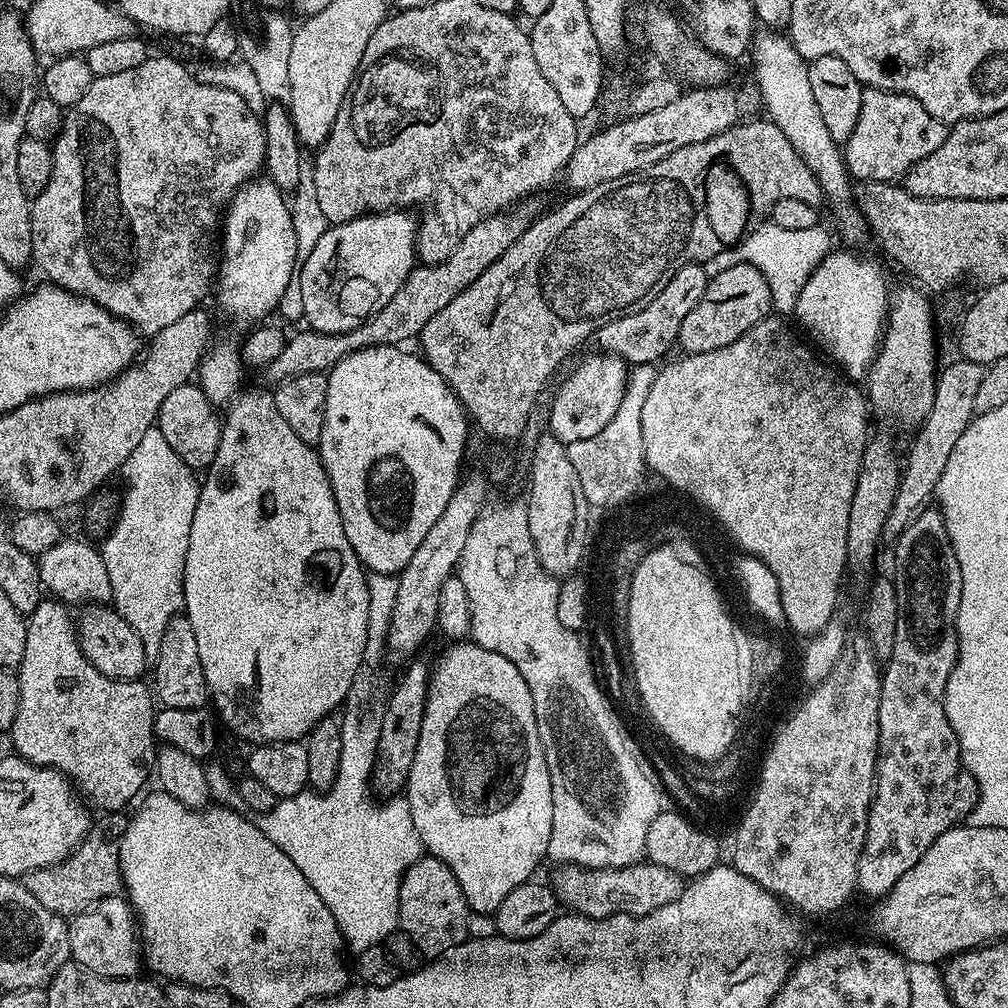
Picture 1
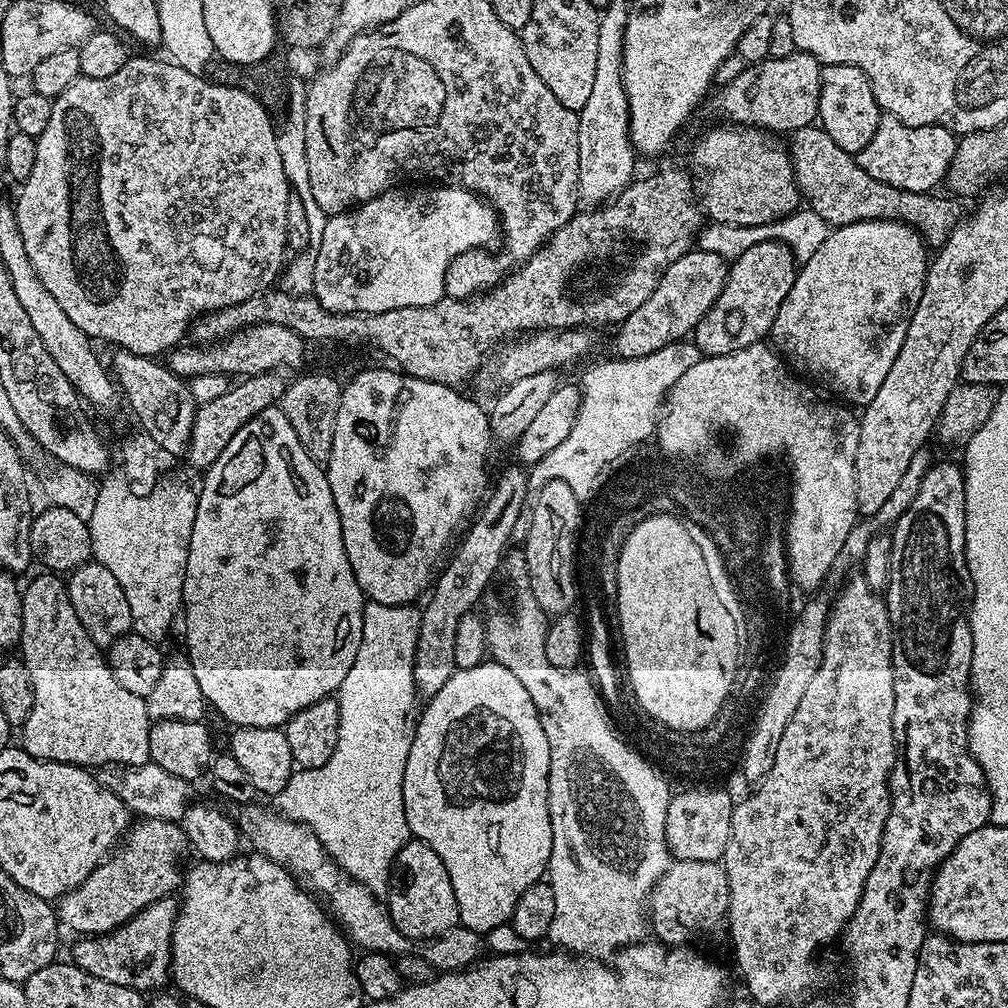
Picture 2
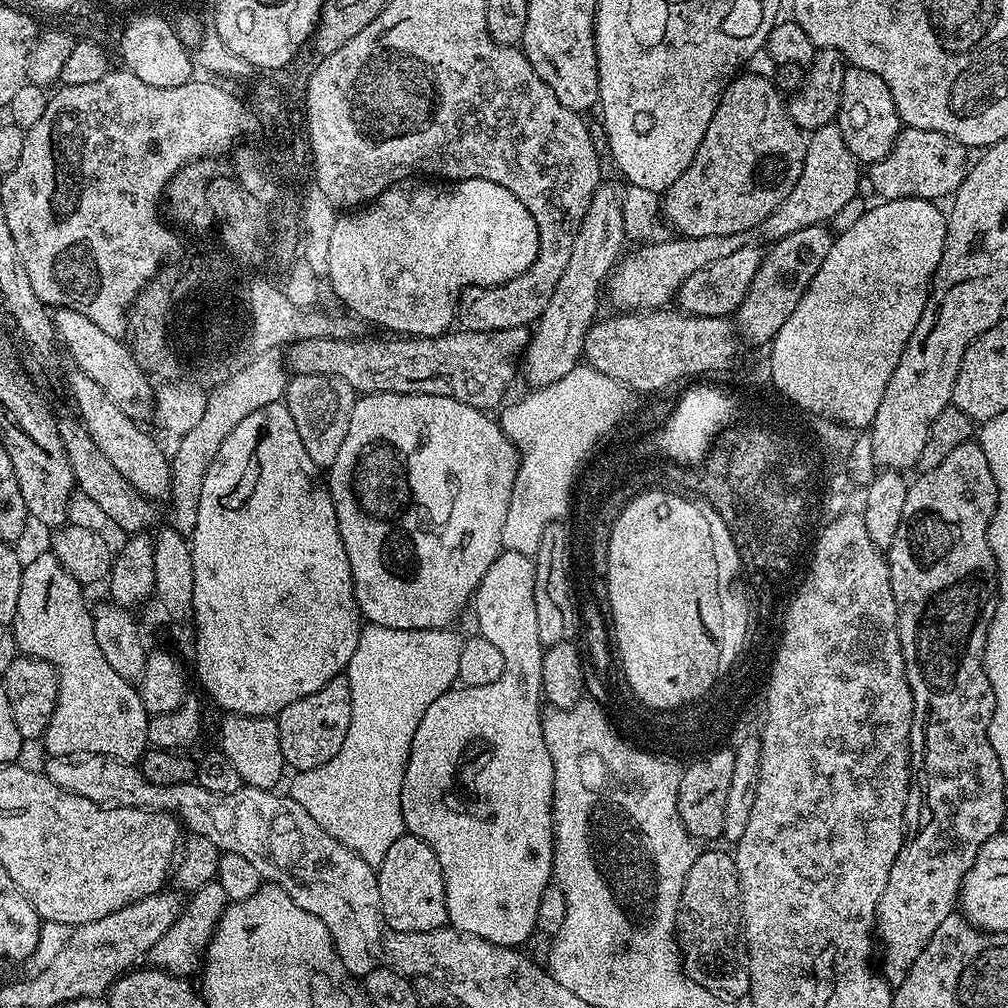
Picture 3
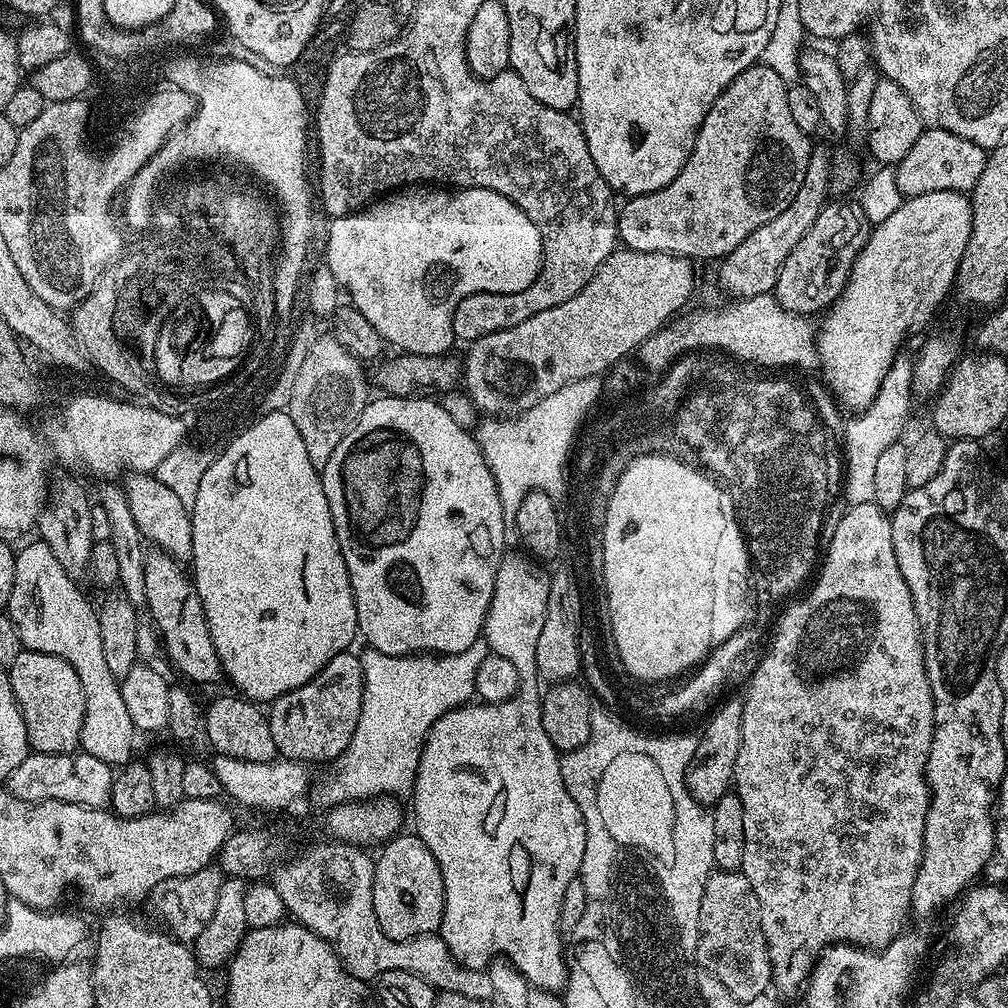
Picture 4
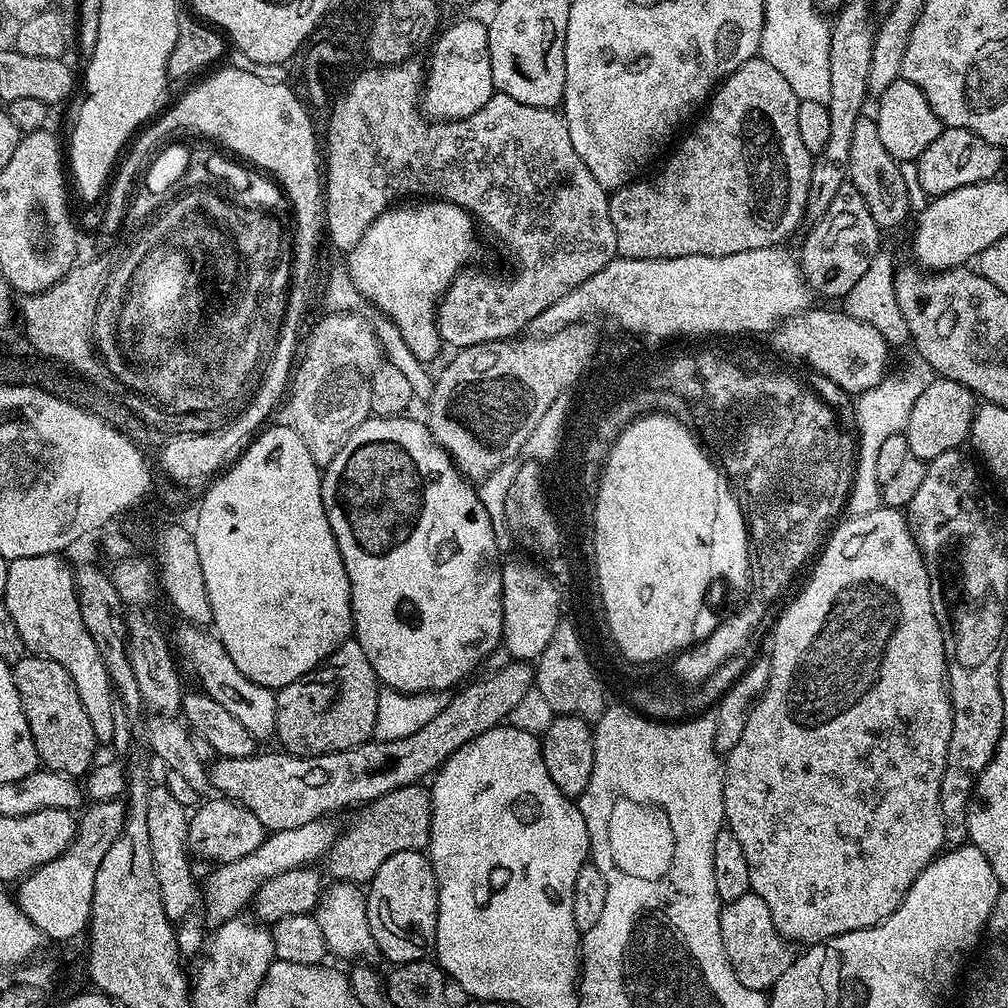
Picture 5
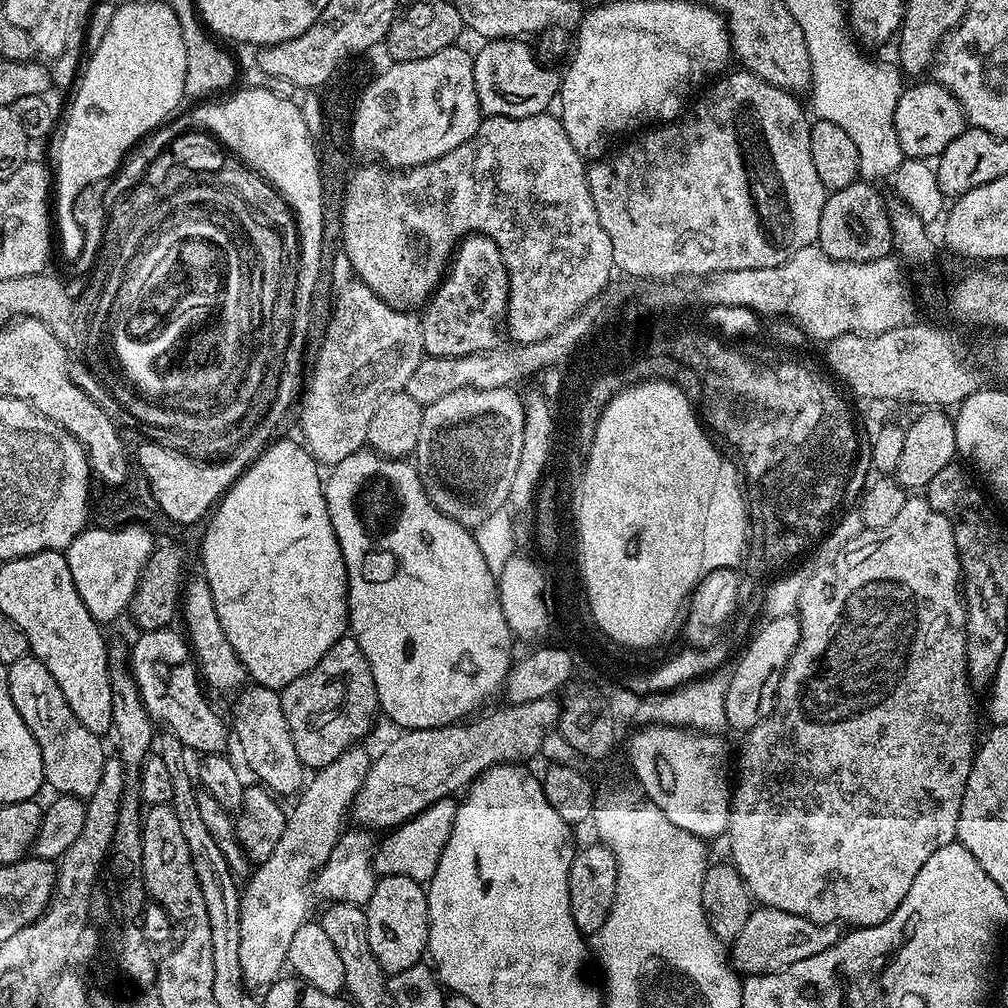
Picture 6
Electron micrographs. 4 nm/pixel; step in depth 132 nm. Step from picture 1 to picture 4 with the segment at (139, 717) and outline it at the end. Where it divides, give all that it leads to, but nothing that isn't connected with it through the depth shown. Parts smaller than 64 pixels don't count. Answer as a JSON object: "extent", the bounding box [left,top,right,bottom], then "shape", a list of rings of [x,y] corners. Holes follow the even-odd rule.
{"extent":[7,538,138,766],"shape":[[[39,538],[33,540],[33,544],[16,552],[14,590],[10,590],[7,615],[16,624],[20,643],[27,651],[54,654],[74,666],[86,694],[80,748],[94,758],[102,758],[102,762],[123,766],[133,759],[132,743],[138,730],[130,720],[126,702],[122,702],[120,683],[110,674],[99,634],[97,609],[84,597],[81,585],[62,570],[58,558],[54,558],[54,550]]]}

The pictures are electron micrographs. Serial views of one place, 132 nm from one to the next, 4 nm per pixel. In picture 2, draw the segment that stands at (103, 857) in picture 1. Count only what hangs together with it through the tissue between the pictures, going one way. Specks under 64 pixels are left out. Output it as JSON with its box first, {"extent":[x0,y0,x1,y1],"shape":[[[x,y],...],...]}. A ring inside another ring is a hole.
{"extent":[58,818,190,937],"shape":[[[140,818],[129,827],[126,836],[129,841],[132,839],[132,844],[117,847],[82,886],[60,897],[58,920],[63,927],[65,924],[70,931],[80,932],[76,934],[81,937],[105,935],[146,910],[146,906],[173,895],[183,885],[184,855],[190,852],[190,845],[177,821]]]}

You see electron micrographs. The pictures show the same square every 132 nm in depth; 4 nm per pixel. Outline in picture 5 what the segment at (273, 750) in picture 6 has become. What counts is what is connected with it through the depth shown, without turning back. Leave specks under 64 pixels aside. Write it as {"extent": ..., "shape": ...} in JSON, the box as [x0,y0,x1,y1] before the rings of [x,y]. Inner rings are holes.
{"extent":[174,622,276,741],"shape":[[[187,622],[179,626],[181,628],[176,632],[174,644],[176,648],[180,647],[181,654],[188,659],[188,664],[200,683],[197,684],[199,691],[214,698],[214,702],[218,702],[218,706],[223,706],[229,714],[234,714],[234,718],[238,718],[238,722],[242,722],[242,726],[250,730],[256,741],[271,741],[276,735],[276,692],[250,682],[250,678],[246,678],[246,674],[242,674],[242,670],[234,666],[222,642],[207,627]]]}

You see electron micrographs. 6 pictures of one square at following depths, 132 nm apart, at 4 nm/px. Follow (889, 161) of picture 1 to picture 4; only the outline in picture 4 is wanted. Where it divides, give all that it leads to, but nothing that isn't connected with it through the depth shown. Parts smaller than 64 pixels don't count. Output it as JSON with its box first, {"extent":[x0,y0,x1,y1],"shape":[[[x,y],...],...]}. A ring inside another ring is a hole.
{"extent":[895,127,988,198],"shape":[[[925,127],[906,158],[902,158],[902,162],[895,165],[898,190],[904,198],[934,194],[934,190],[968,194],[978,178],[982,178],[982,170],[987,161],[988,152],[982,146],[966,142],[966,138],[958,138],[958,134],[950,134],[950,130]]]}

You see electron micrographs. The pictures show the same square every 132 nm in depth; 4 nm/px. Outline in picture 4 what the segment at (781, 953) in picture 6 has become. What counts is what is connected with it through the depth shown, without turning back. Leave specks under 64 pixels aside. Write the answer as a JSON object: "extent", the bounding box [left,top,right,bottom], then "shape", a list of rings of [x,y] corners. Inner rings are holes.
{"extent":[696,871,773,1002],"shape":[[[713,871],[706,882],[706,890],[702,894],[702,910],[700,911],[700,941],[696,958],[703,968],[712,975],[730,994],[734,994],[736,1000],[750,1002],[759,1000],[765,995],[767,988],[773,987],[772,967],[770,966],[770,954],[766,946],[766,938],[760,921],[760,903],[750,886],[750,882],[744,877],[744,873]]]}

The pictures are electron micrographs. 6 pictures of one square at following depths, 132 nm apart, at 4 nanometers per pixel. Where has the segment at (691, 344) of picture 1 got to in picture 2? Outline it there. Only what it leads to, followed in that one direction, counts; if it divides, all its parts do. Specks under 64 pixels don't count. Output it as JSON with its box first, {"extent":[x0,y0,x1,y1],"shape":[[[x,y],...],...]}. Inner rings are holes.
{"extent":[694,240,797,357],"shape":[[[776,240],[760,241],[731,261],[722,294],[718,294],[714,306],[706,310],[694,333],[701,357],[734,354],[746,350],[746,346],[761,343],[771,333],[774,318],[778,318],[786,294],[790,294],[790,286],[794,286],[797,271],[796,257]]]}

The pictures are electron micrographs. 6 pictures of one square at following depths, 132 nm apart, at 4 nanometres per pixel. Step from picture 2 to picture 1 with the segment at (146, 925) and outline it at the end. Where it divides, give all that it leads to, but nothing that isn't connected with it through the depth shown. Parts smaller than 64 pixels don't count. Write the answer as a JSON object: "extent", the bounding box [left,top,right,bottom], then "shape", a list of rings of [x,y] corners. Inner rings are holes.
{"extent":[67,895,142,980],"shape":[[[123,895],[102,898],[91,908],[67,921],[70,957],[87,972],[115,980],[132,978],[142,968],[142,944],[138,939],[138,921],[132,905]]]}

